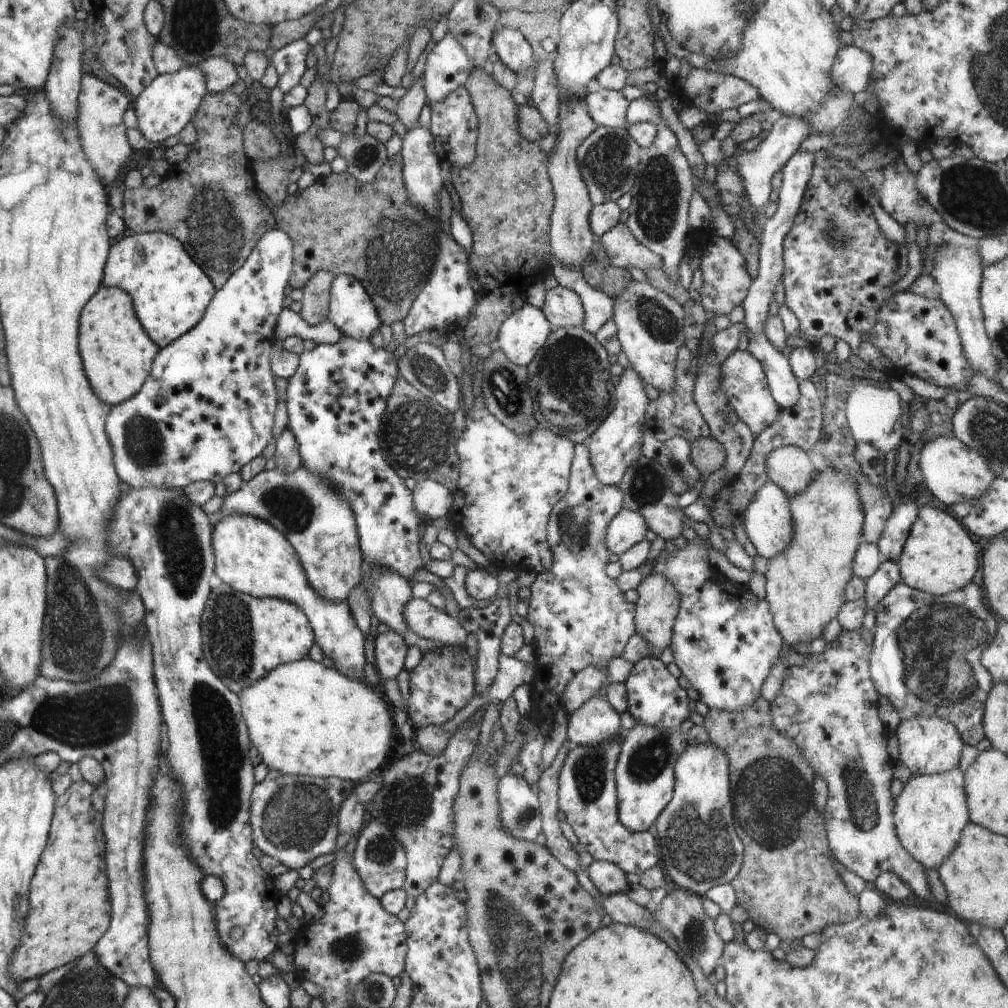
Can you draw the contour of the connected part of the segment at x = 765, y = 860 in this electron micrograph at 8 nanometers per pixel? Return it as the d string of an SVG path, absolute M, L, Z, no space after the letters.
M761 696L758 697L749 707L743 711L730 712L719 711L718 709L709 709L708 714L704 717L704 728L709 734L710 743L723 750L729 760L729 783L730 783L730 800L733 806L733 819L736 834L740 837L743 844L743 861L742 868L738 874L729 882L734 889L737 902L746 910L749 919L755 923L755 926L763 928L766 933L773 932L791 945L800 943L800 940L806 935L822 933L826 927L835 924L844 924L853 921L861 915L859 911L859 897L852 895L844 885L844 881L839 873L839 868L835 864L829 849L829 842L826 838L825 818L823 813L817 809L813 794L813 782L815 772L810 763L801 754L797 741L788 738L788 735L782 734L773 725L772 713L769 702Z

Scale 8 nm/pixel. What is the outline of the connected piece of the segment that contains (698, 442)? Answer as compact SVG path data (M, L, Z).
M700 437L689 443L691 463L699 470L702 476L710 475L715 470L725 466L726 451L716 439Z

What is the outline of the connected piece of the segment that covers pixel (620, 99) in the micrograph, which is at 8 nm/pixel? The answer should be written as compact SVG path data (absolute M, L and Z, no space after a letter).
M600 89L586 94L583 102L591 117L599 127L627 127L627 108L629 100L621 91Z

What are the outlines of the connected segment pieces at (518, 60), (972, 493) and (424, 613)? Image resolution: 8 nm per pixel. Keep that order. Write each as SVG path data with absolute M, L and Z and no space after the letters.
M501 28L495 36L496 54L510 70L518 76L534 64L531 43L516 29Z
M952 436L938 437L936 440L925 442L919 464L927 489L949 508L984 494L995 479L986 459Z
M414 599L405 608L405 619L412 632L420 638L432 638L446 647L462 647L470 633L445 611L441 611L426 599Z

